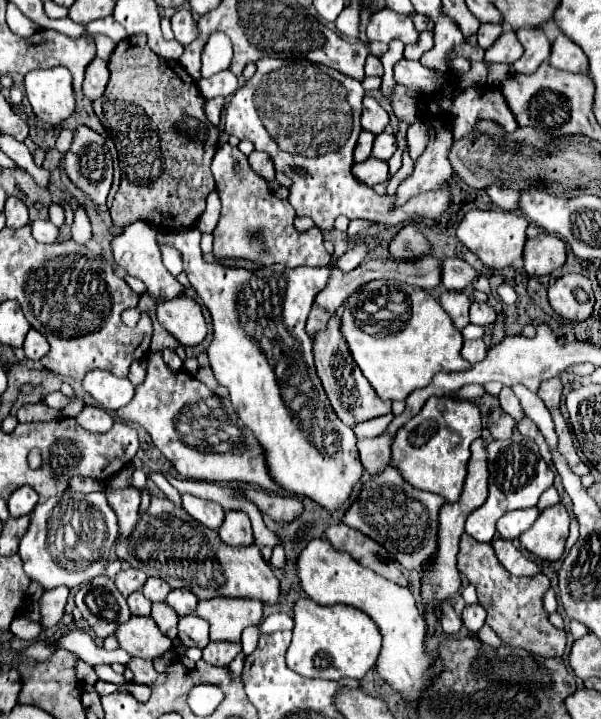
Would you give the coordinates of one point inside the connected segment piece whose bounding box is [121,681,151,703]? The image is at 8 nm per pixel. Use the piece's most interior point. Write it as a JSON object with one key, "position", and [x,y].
{"position":[142,692]}

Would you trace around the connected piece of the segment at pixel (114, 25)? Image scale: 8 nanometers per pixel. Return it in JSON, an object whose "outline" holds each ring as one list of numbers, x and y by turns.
{"outline":[[112,15,92,21,86,25,88,33,102,33,110,37,116,44,128,38,127,32]]}

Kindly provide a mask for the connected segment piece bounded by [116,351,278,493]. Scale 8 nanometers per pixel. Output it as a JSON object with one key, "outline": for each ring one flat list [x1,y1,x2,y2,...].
{"outline":[[154,351,148,359,146,379,136,387,134,399,120,407,116,415,126,423,142,425,162,455,188,479,240,481,260,485,266,491,278,491,278,485,268,477,262,447,256,445,254,435,238,421,230,401,216,397,188,373,170,371,160,351]]}

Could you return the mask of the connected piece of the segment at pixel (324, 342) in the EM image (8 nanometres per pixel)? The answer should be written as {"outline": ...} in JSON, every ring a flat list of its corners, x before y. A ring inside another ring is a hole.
{"outline":[[332,317,332,321,328,323,328,329,316,335,314,341,314,359,316,359,316,373,324,385,324,391,336,411,336,415,342,419,342,423,346,425,356,425,360,421,378,417,378,415,386,415,390,411,390,401,382,401,380,397,376,397,372,385,368,383,368,379,362,377,362,371,358,369,358,365,354,363,342,335,340,335,340,319]]}

